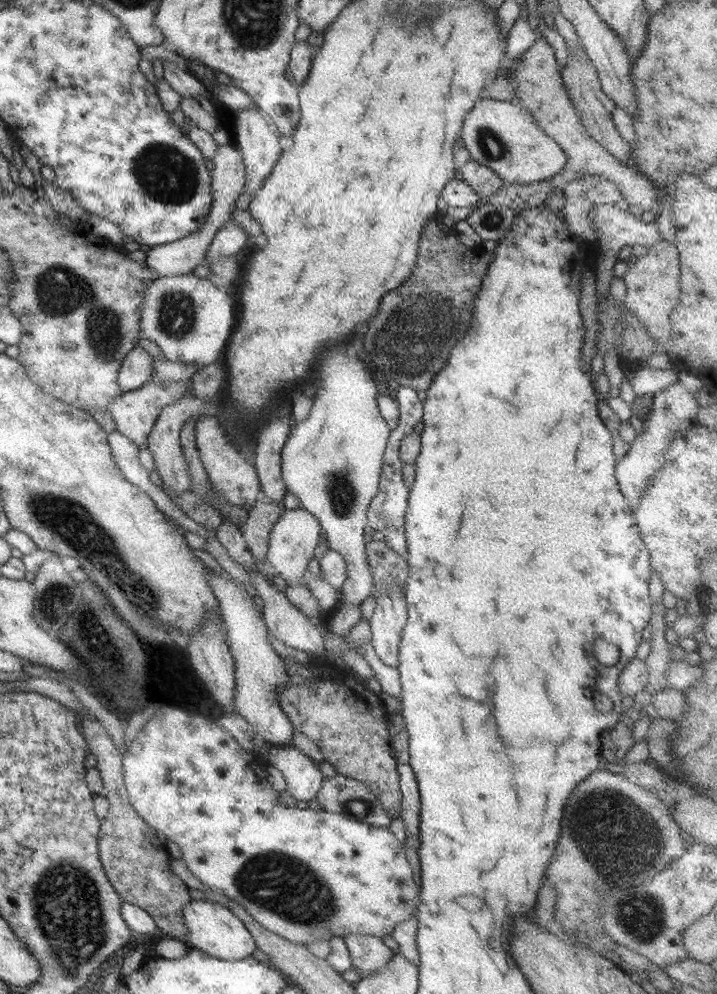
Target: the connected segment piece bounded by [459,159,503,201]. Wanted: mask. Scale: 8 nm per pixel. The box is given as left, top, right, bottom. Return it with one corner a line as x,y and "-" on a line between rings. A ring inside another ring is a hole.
469,159
465,165
459,167
461,180
476,192
481,201
486,196
493,195
499,190
503,181
489,168
481,166

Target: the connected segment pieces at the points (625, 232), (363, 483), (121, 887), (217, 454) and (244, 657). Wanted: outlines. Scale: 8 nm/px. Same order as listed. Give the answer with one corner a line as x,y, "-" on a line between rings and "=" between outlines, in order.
595,205
592,217
587,219
591,228
599,232
599,236
595,243
599,248
598,257
595,260
597,270
596,274
596,302
597,296
606,296
608,294
609,282
614,278
614,266
617,264
617,254
624,246
635,247
637,249
651,247
661,243
661,235
654,222
644,223
641,219
633,217
629,211
623,211
611,205
=
343,342
335,344
335,346
343,346
343,348
333,348
329,346
327,350
323,350
321,354
321,360
317,364
317,378
321,382
321,386
317,388
315,396
313,396
313,402
307,414
307,418
300,421
293,429
289,431
287,440
284,442
284,445
280,448
280,469
283,482
285,483
286,490
295,495
301,503
301,509
306,510
309,514
312,514
316,520
319,522
320,530
323,532
323,535
326,536
329,549
338,552
346,562
346,577
343,581
343,584
340,588
340,600
337,607
342,606
360,606
360,604
372,594
372,580
370,572
368,571
367,561
365,558
364,548
365,540
363,540
363,531
367,527
366,522
366,510
370,505
371,499
376,495
378,489
378,478
382,469
382,456
386,447
386,442
390,433
390,428
387,426
387,423
384,421
384,418
380,415
376,400
378,397
377,388
375,388
375,382
371,380
371,374
367,365
357,359
356,356
347,356
347,348
=
75,710
74,715
78,718
87,752
95,758
96,770
99,771
103,789
107,792
105,798
108,801
108,811
100,819
97,833
98,858
104,874
122,902
141,908
149,914
156,928
163,934
184,942
189,931
183,922
182,908
190,901
188,888
169,869
171,856
167,853
160,834
147,826
133,811
124,788
122,756
115,750
105,729
93,715
82,714
80,710
=
214,415
199,416
194,422
193,430
198,457
210,484
227,502
249,510
260,497
260,481
254,465
235,450
235,447
227,440
=
207,571
206,580
216,598
220,617
226,630
226,643
233,659
234,687
232,708
253,728
254,736
265,740
265,746
290,746
292,726
281,710
278,688
288,682
288,674
282,659
267,640
266,626
258,602
248,596
235,582
222,573

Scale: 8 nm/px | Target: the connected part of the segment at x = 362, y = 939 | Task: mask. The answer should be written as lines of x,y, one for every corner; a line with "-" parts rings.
347,934
344,943
350,958
350,966
357,971
360,978
367,978
372,972
383,968
393,955
392,950
380,938
367,934

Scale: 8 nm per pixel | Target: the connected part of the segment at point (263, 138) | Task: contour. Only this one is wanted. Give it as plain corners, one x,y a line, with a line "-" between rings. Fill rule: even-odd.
255,107
234,111
232,124
234,127
232,142
241,153
245,169
244,187
253,193
260,187
262,180
272,172
282,150
277,143
277,135
269,129
267,122

